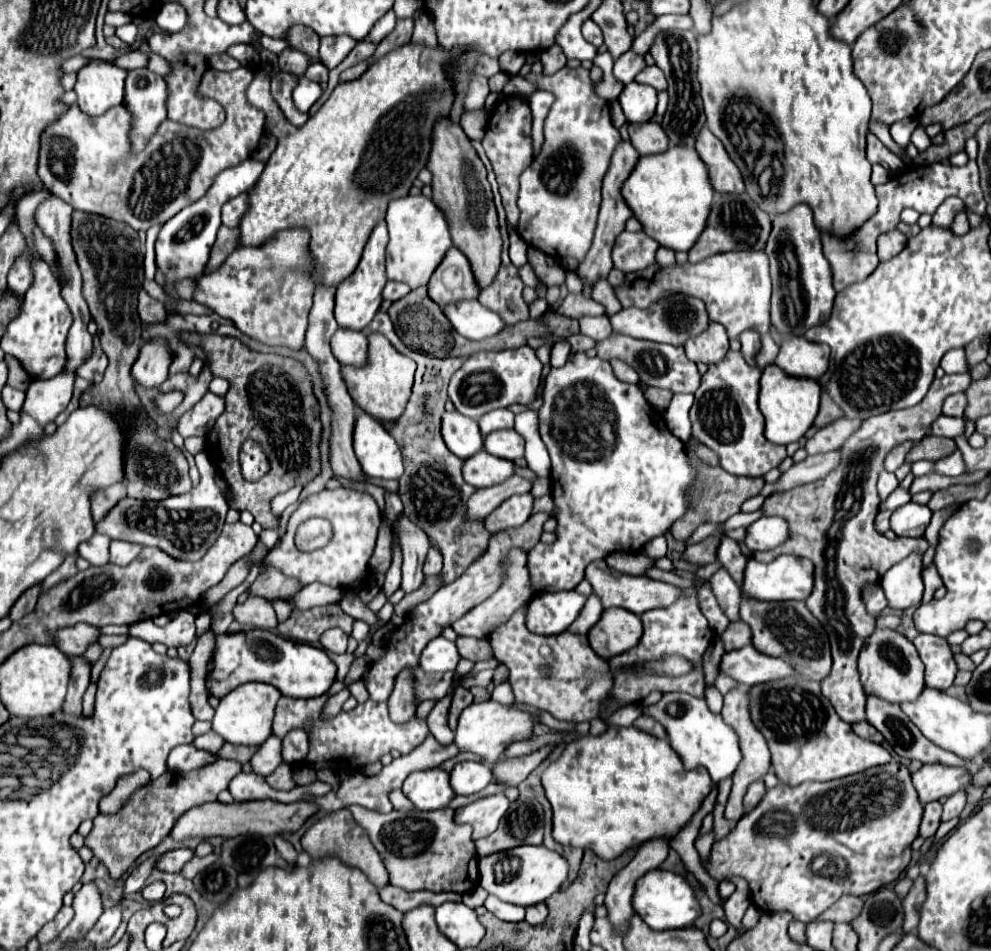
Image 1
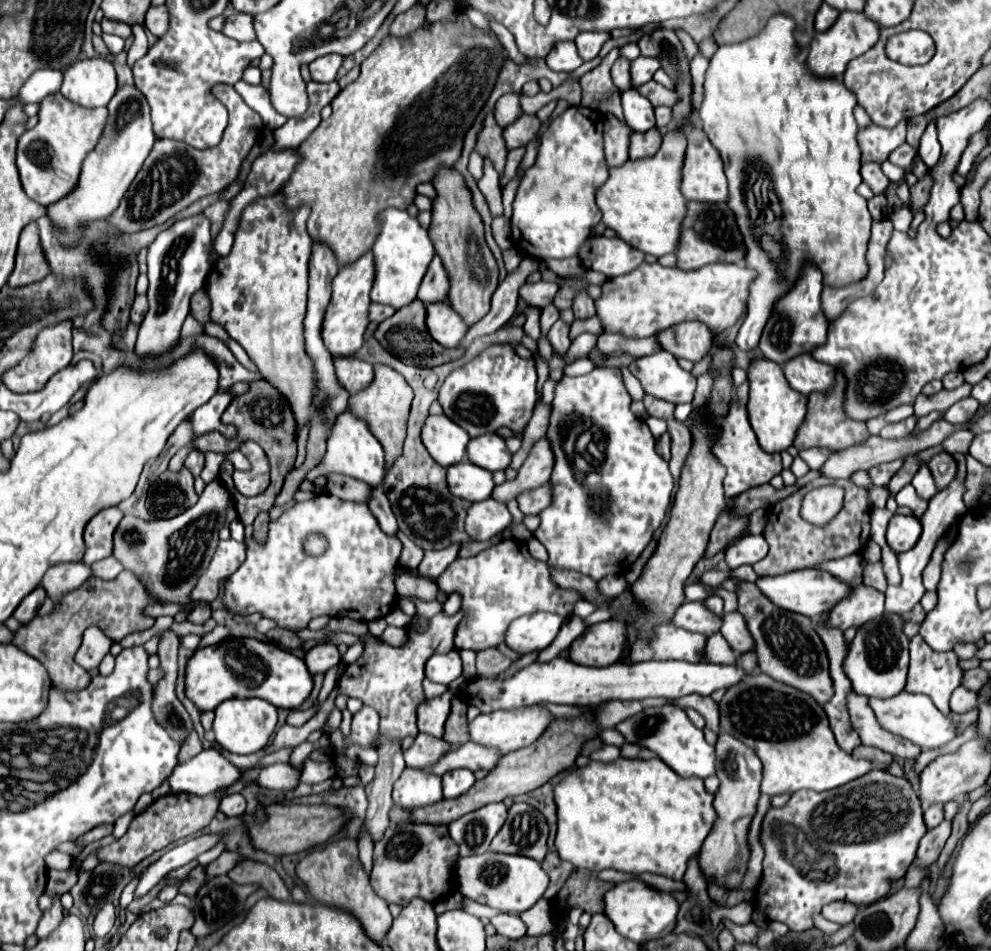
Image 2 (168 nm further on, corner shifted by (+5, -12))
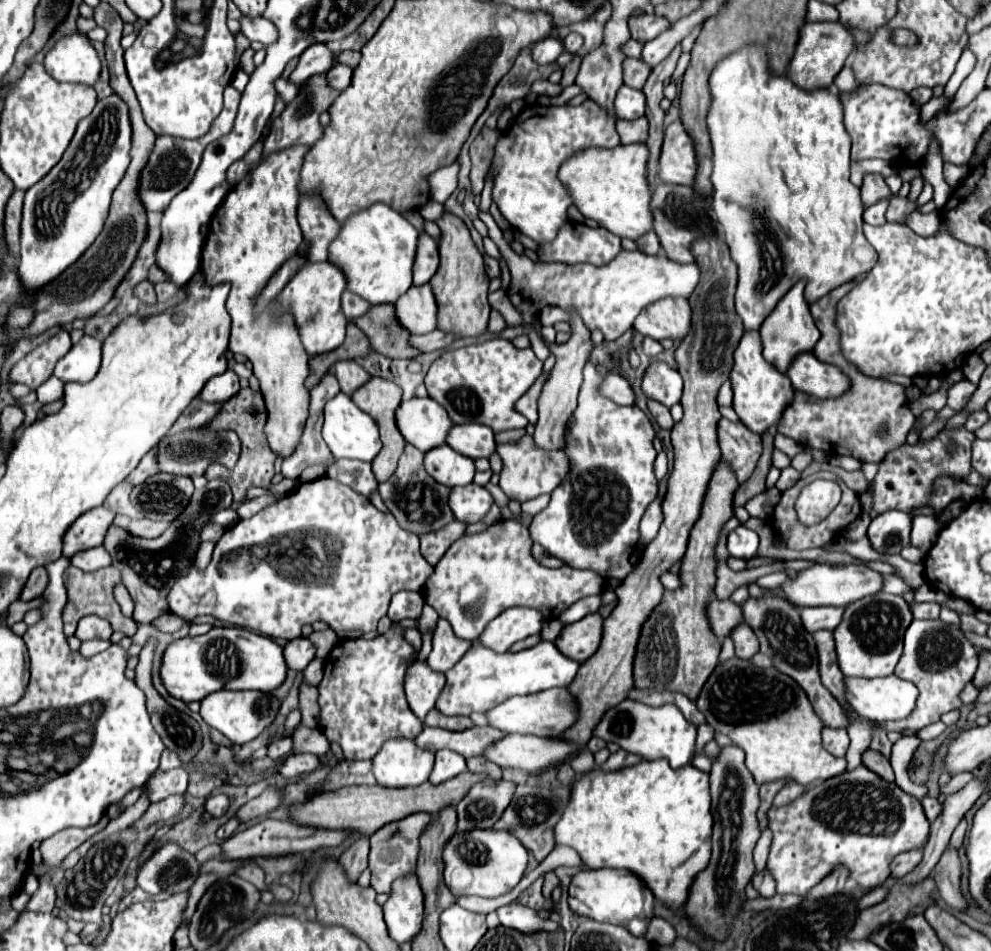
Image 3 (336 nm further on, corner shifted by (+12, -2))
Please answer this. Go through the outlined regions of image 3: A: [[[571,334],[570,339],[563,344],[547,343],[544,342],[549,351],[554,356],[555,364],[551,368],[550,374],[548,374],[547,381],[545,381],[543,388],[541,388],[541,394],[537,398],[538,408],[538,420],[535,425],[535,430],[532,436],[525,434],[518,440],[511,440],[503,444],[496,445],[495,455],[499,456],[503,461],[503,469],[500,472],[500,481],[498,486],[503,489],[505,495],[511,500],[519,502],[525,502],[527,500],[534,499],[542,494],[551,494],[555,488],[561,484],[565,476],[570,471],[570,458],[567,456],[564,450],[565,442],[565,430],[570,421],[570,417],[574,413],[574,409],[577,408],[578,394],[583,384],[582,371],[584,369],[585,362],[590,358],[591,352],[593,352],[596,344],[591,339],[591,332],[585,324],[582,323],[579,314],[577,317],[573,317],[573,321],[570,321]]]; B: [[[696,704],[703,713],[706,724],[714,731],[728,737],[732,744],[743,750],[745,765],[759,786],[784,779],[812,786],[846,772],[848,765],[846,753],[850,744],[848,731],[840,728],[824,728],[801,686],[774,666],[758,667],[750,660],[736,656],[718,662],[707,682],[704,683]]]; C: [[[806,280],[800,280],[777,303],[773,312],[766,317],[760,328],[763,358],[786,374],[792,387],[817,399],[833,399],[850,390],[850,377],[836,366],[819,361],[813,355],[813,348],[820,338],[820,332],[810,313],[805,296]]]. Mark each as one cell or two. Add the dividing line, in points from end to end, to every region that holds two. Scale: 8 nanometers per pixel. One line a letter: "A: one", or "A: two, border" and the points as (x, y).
A: two, border (532, 436), (533, 441), (539, 447), (545, 449), (562, 448)
B: two, border (823, 727), (821, 729), (821, 743), (823, 747), (830, 754), (845, 758)
C: two, border (812, 352), (801, 352), (792, 361), (786, 370), (786, 374)

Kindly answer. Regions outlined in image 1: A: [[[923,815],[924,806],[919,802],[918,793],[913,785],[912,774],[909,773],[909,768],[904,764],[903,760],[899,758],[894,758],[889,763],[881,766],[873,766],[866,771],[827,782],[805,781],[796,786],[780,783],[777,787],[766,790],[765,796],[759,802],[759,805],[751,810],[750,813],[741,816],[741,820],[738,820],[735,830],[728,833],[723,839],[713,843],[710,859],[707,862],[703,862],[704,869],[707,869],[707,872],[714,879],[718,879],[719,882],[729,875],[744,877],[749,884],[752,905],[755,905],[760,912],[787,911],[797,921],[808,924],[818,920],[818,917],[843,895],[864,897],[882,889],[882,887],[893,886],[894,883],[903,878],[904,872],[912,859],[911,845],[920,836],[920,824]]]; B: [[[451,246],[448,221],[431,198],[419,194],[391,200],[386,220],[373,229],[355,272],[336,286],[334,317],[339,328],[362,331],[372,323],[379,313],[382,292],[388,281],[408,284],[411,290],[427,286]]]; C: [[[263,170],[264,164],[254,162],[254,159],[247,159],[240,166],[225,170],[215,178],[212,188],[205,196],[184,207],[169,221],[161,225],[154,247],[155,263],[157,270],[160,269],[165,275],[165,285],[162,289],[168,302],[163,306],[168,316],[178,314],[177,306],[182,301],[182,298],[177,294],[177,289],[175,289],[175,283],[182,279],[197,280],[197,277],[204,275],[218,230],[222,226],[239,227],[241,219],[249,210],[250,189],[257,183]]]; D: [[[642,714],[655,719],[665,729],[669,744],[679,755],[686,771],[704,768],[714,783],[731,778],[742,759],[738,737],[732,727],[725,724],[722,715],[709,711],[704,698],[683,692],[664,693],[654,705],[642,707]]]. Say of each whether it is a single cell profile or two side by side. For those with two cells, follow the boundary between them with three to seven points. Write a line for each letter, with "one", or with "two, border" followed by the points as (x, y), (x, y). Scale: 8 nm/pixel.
A: one
B: two, border (386, 220), (385, 226), (387, 228), (388, 241), (385, 247), (385, 277), (388, 280)
C: two, border (249, 191), (244, 190), (232, 196), (221, 207), (220, 221), (222, 225)
D: one

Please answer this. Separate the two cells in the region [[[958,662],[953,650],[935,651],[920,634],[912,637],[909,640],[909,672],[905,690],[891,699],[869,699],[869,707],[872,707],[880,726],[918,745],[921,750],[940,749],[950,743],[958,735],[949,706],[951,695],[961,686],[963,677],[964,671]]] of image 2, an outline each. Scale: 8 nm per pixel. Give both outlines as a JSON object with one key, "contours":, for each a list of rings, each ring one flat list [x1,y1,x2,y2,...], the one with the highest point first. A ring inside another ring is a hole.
{"contours":[[[920,634,909,640,909,672,905,691,912,694,923,694,930,698,937,710,951,713,949,700,952,693,961,686,963,669,958,665,959,658,954,651,939,652,931,649]],[[904,690,900,692,900,695,891,699,869,699,869,707,872,707,877,722,880,722,884,730,907,739,914,745,918,745,921,750,940,749,958,735,956,730,958,727,952,721,950,714,946,715,937,710,934,702,923,694,907,693]]]}

